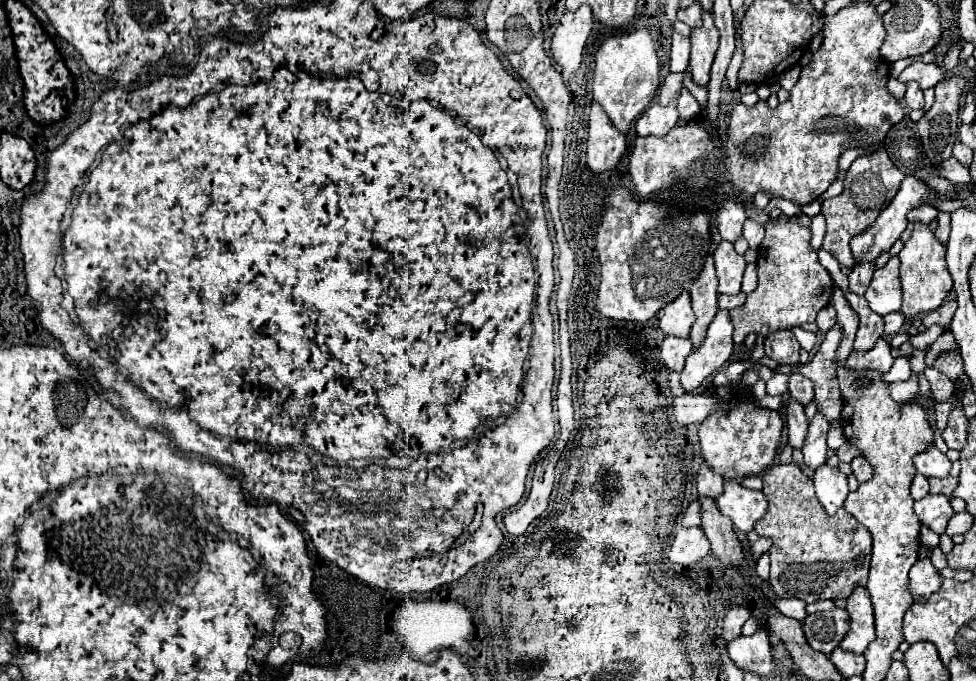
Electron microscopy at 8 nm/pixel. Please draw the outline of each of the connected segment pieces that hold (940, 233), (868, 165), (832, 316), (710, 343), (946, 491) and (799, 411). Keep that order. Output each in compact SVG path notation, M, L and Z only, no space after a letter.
M940 212L940 214L938 214L938 228L936 228L934 236L936 236L942 244L946 244L948 234L950 234L950 214L948 214L948 212Z
M880 148L868 156L856 158L846 172L842 194L822 202L822 214L826 216L826 236L822 248L828 250L840 262L840 266L854 268L854 256L850 256L850 240L862 234L870 224L874 224L882 208L886 208L886 204L890 204L890 200L898 192L902 178L904 174L892 164L886 150Z
M826 306L824 310L820 310L818 318L816 318L816 324L818 324L820 332L828 332L836 324L836 312L834 312L834 308Z
M718 310L710 328L706 330L706 340L698 348L692 348L690 356L686 358L686 366L682 370L682 386L686 392L698 388L710 374L718 372L722 364L732 354L732 320L730 312Z
M930 478L930 494L944 494L948 498L954 496L954 488L958 486L958 478Z
M786 398L786 428L788 428L788 444L792 448L802 448L806 440L808 420L804 416L804 406L794 398Z

